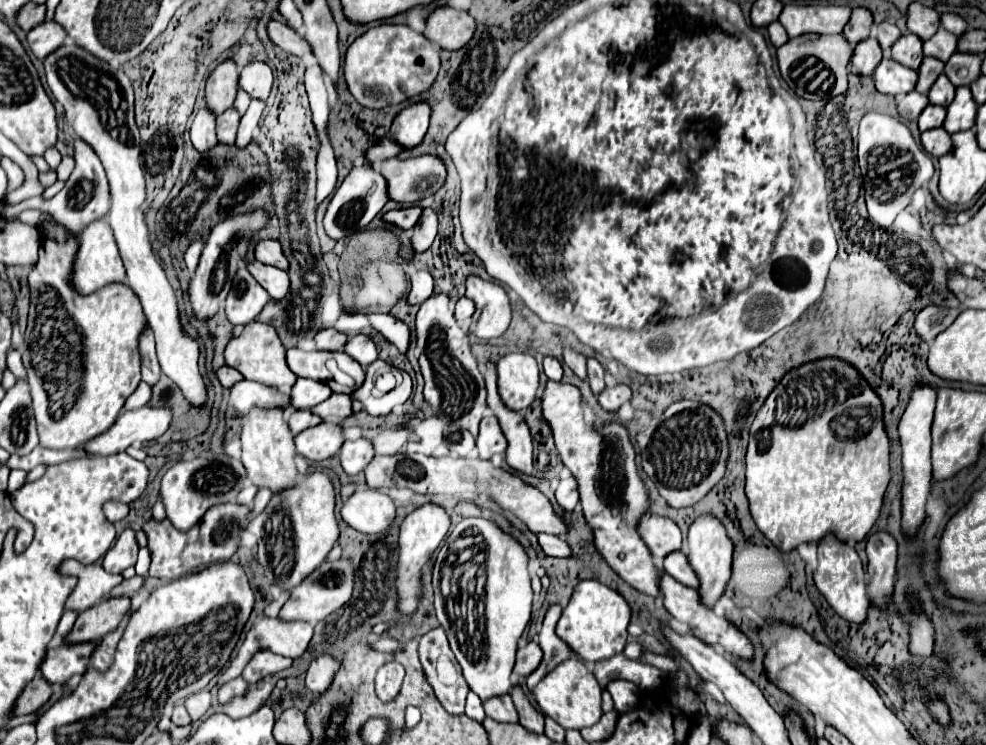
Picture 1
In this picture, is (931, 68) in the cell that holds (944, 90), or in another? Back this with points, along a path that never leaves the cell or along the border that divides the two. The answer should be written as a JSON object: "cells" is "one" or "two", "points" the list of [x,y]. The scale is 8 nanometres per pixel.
{"cells":"two","points":[[927,94],[930,92],[932,85],[934,85],[934,83],[938,80],[938,77],[944,72]]}

